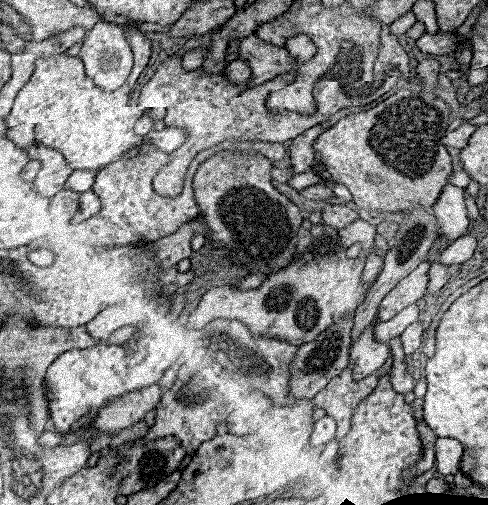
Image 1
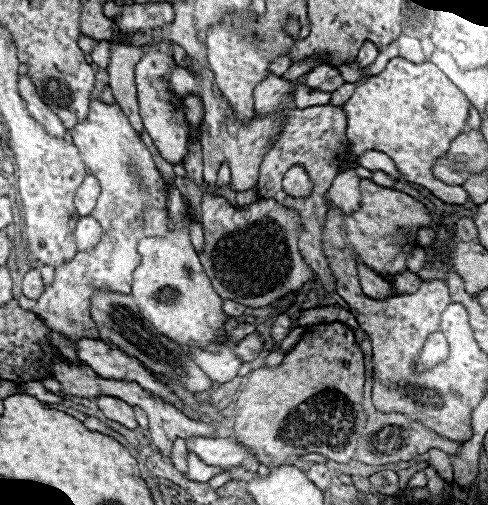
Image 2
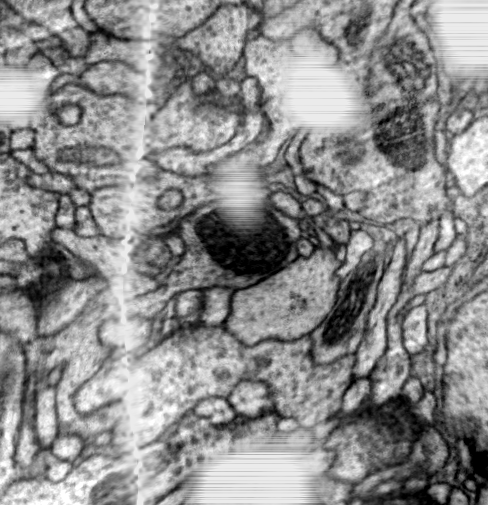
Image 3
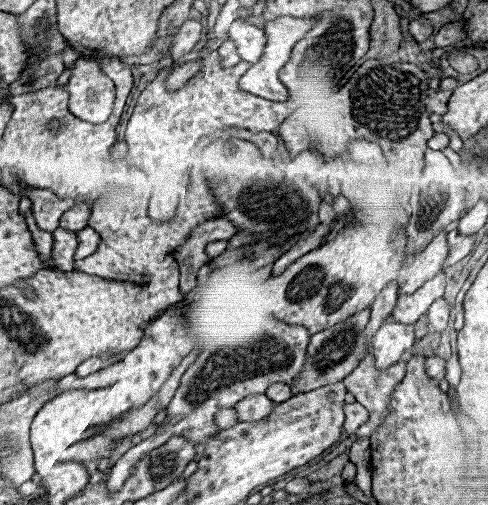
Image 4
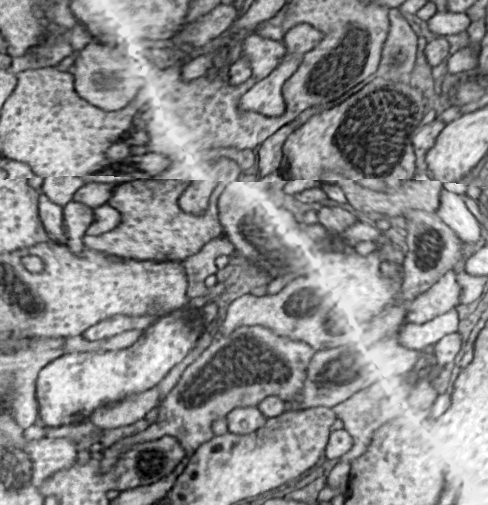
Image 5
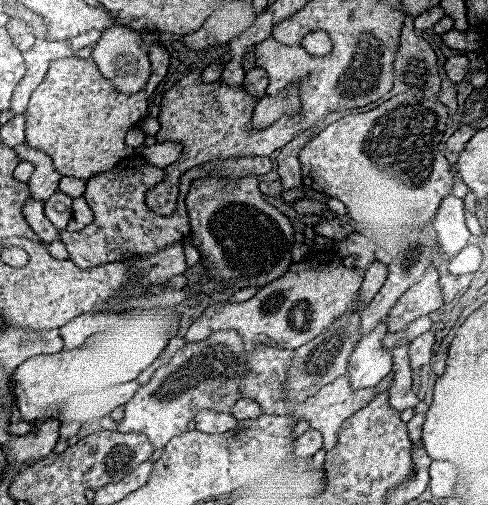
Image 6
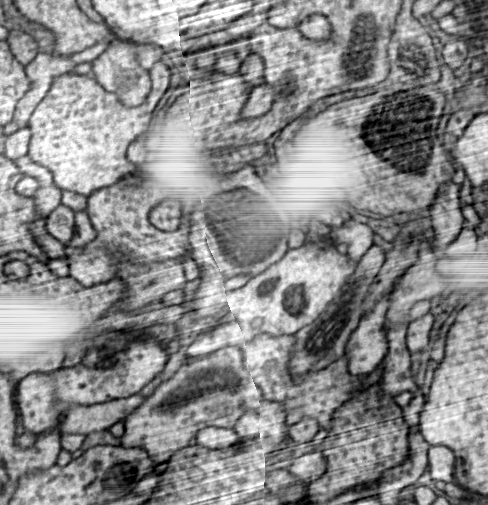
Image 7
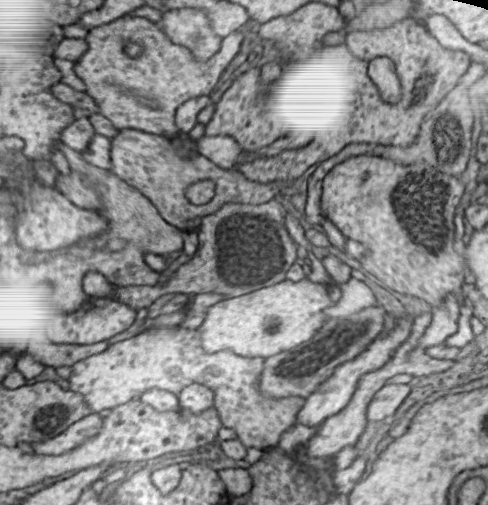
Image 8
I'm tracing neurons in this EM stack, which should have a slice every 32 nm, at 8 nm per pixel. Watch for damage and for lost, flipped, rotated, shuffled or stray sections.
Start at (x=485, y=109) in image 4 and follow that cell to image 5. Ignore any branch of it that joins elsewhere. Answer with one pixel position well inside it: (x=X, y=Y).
(x=462, y=143)

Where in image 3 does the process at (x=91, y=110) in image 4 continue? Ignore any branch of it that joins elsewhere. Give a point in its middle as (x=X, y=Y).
(x=108, y=79)

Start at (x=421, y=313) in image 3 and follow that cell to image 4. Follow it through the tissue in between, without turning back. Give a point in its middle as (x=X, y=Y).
(x=439, y=314)

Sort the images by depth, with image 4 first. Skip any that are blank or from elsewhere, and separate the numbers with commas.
4, 5, 1, 6, 7, 2, 8, 3

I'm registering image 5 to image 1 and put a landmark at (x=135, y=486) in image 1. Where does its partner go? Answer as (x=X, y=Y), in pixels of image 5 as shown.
(x=129, y=483)

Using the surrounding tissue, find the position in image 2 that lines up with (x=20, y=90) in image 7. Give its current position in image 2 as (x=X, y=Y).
(x=460, y=58)

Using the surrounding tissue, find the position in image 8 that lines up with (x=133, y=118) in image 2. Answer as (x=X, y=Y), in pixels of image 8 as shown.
(x=93, y=351)

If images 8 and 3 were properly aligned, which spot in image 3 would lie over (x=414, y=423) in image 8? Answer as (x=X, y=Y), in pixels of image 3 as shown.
(x=447, y=343)

